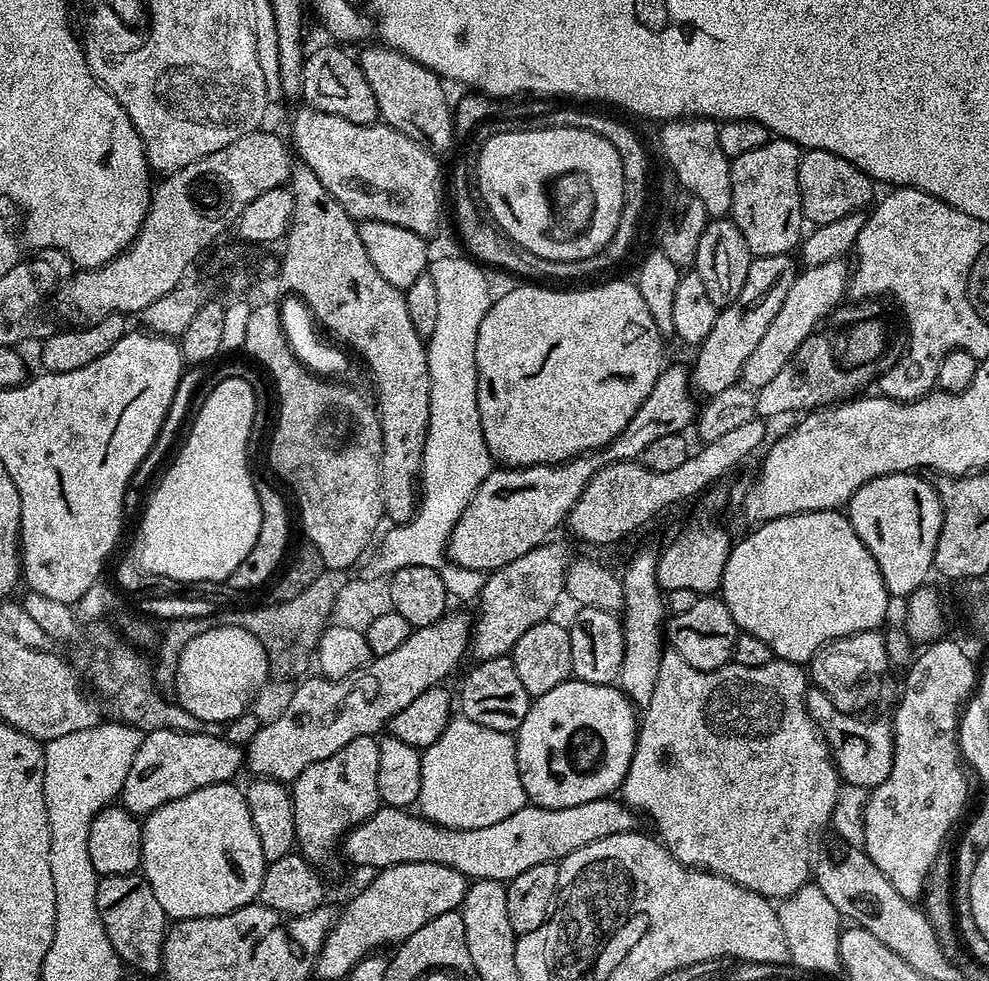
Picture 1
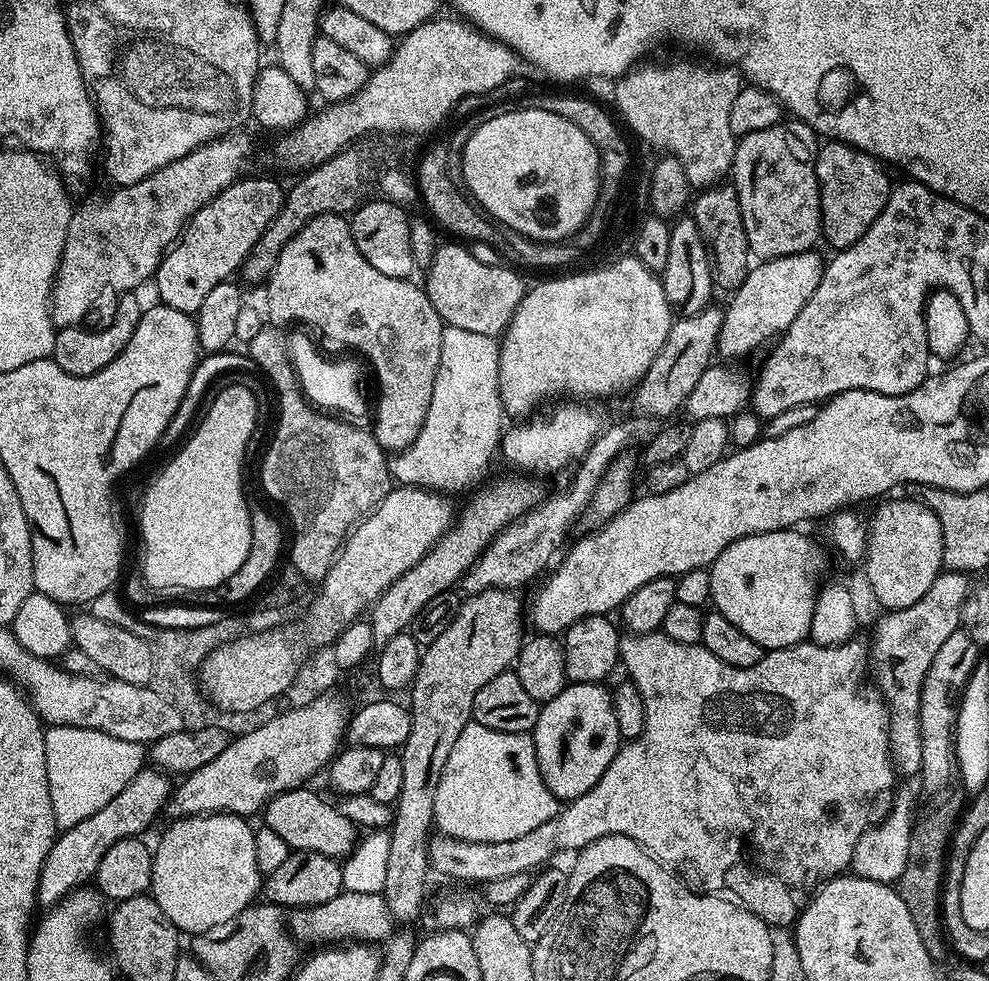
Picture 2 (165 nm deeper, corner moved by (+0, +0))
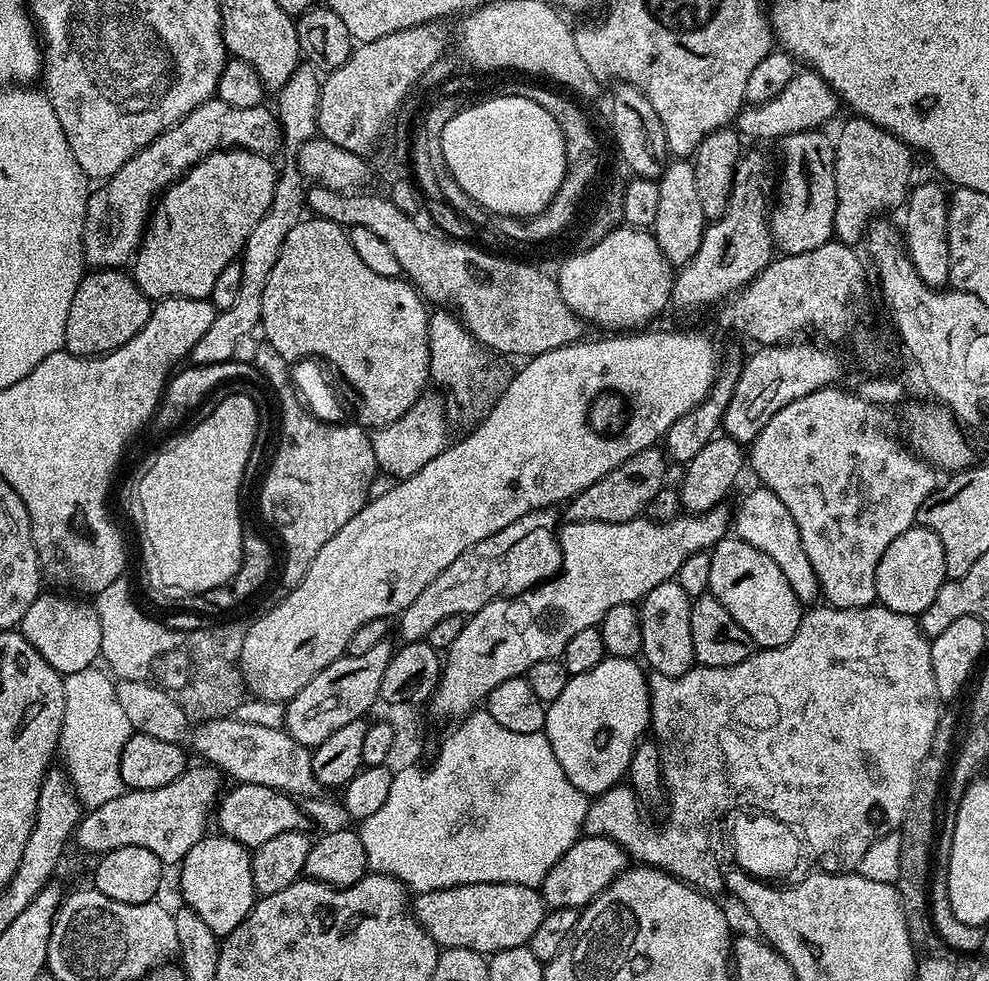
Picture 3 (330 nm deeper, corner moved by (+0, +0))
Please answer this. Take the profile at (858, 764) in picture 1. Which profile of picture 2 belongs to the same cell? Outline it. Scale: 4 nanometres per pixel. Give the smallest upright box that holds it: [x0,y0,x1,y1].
[870,571,970,776]

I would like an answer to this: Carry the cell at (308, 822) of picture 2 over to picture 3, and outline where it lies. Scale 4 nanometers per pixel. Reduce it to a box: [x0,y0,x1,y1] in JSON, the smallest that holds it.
[214,783,310,850]

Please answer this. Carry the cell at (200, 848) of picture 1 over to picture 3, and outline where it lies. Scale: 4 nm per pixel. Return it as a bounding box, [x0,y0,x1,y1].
[178,834,258,938]

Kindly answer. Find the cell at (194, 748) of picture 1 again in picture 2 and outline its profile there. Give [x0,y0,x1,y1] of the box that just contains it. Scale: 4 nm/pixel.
[36,766,174,906]

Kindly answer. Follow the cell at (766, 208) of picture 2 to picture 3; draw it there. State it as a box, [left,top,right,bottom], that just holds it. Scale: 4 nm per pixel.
[770,130,836,256]

